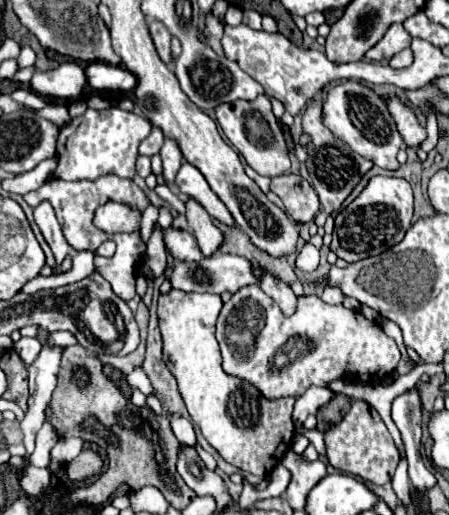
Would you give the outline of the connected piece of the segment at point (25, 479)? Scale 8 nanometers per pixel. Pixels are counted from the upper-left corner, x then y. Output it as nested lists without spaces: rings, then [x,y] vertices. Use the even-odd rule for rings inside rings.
[[[25,466],[23,474],[21,474],[21,488],[27,496],[39,496],[51,480],[51,472],[49,470],[39,470],[35,466]]]

